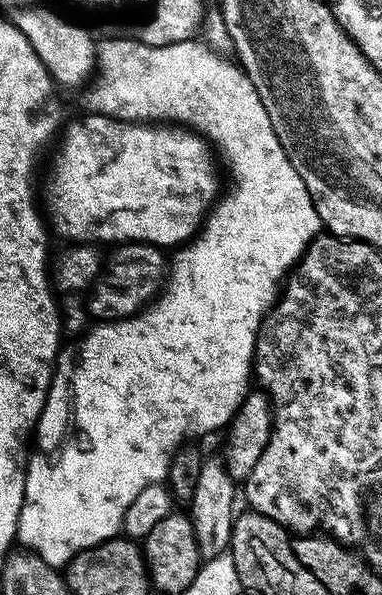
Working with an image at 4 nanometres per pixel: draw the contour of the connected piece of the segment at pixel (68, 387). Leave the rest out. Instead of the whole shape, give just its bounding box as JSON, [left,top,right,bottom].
[17,38,323,570]

